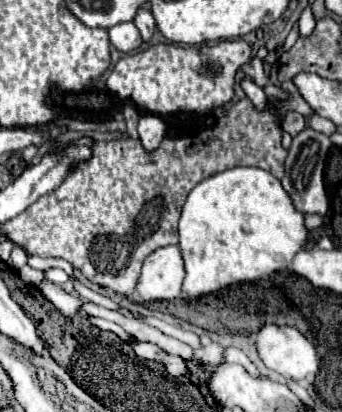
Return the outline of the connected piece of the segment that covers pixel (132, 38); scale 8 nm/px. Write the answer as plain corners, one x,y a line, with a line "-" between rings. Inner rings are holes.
134,22
116,24
108,30
108,34
110,34
112,46
116,46
120,52
134,52
142,46
142,36
134,26

